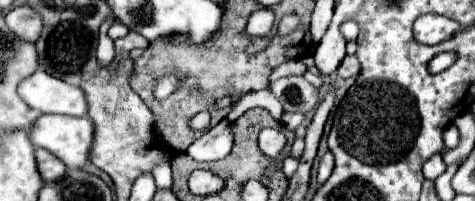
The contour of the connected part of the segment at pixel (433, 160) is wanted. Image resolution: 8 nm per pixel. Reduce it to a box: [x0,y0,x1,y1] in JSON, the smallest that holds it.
[424,153,446,181]

